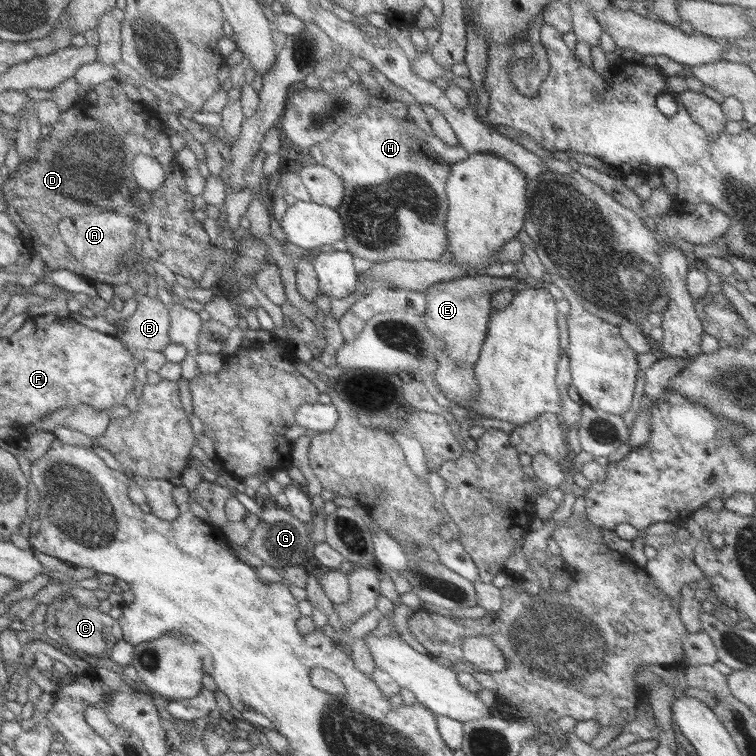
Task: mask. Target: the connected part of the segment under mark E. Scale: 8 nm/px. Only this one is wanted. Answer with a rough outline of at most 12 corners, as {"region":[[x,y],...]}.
{"region":[[462,276],[430,286],[422,314],[439,354],[434,382],[470,406],[491,297],[517,278]]}

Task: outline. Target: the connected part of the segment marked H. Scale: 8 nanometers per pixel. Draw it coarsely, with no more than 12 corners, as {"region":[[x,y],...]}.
{"region":[[368,106],[310,149],[348,251],[437,261],[452,165]]}

